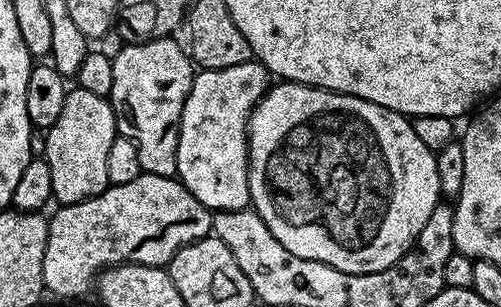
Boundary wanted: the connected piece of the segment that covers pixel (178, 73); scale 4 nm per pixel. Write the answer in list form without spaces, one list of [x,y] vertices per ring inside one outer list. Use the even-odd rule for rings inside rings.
[[[169,36],[153,42],[124,44],[119,47],[121,50],[112,58],[114,88],[110,95],[110,101],[112,110],[116,113],[117,135],[128,138],[137,146],[138,160],[141,161],[143,173],[167,178],[176,174],[180,117],[194,77],[194,63],[189,51],[183,45],[180,47],[175,42],[176,40],[175,37]]]

